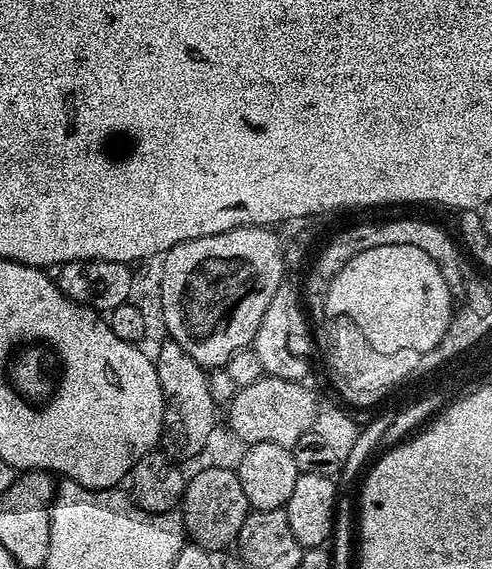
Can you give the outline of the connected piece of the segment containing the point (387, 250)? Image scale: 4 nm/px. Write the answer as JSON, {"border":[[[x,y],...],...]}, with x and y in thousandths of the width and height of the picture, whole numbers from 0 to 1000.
{"border":[[[770,431],[762,438],[746,438],[746,445],[730,445],[730,452],[713,452],[713,459],[705,459],[705,466],[667,492],[661,534],[677,540],[677,547],[717,554],[717,561],[742,575],[742,589],[758,596],[758,610],[774,610],[774,617],[856,610],[866,620],[882,619],[921,562],[921,518],[909,494],[900,494],[892,466],[884,466],[860,438],[843,438],[843,431]]]}

